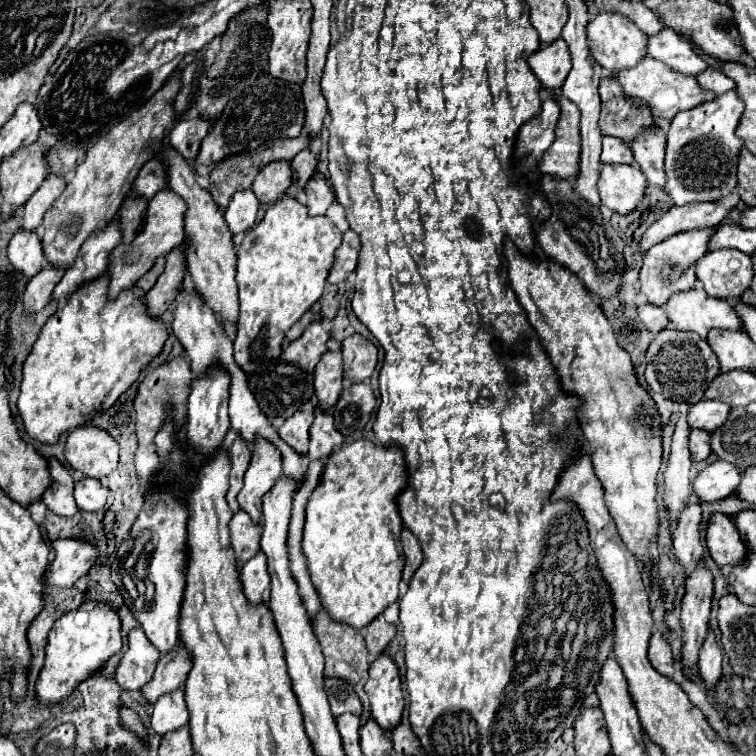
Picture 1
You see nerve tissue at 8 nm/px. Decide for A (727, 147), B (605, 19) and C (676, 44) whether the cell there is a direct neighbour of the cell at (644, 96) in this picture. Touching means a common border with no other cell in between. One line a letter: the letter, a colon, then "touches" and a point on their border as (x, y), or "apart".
A: touches (699, 103)
B: touches (628, 67)
C: touches (669, 67)

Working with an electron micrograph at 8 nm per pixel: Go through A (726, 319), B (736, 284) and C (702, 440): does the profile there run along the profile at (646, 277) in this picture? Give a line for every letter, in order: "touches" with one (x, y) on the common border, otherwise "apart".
A: touches (677, 291)
B: touches (693, 267)
C: apart

